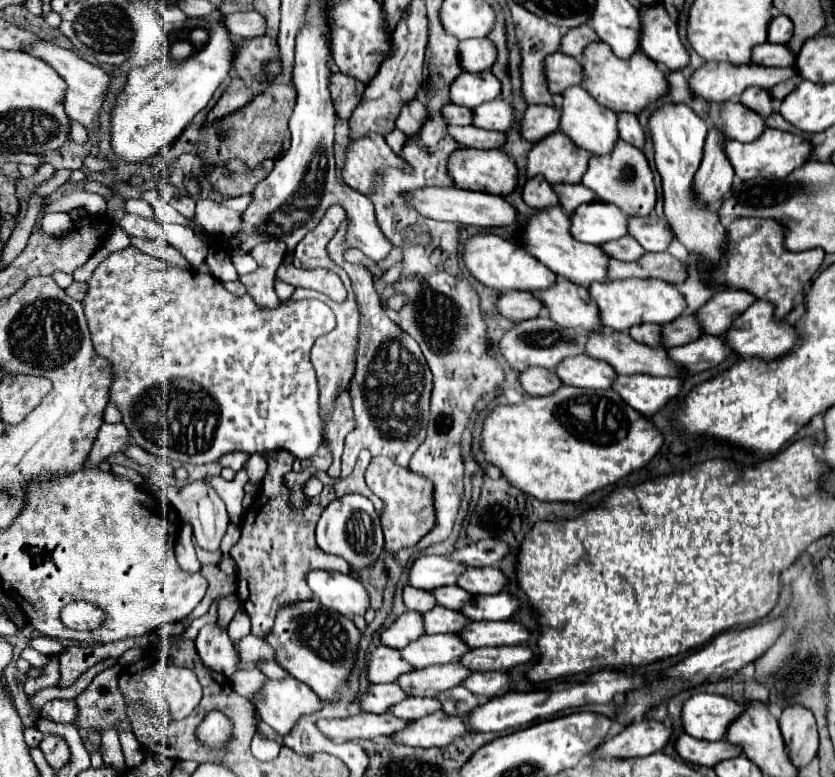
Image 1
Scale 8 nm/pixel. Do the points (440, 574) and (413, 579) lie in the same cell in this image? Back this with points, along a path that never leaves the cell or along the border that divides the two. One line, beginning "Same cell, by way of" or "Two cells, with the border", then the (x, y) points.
Same cell, by way of (427, 575)

